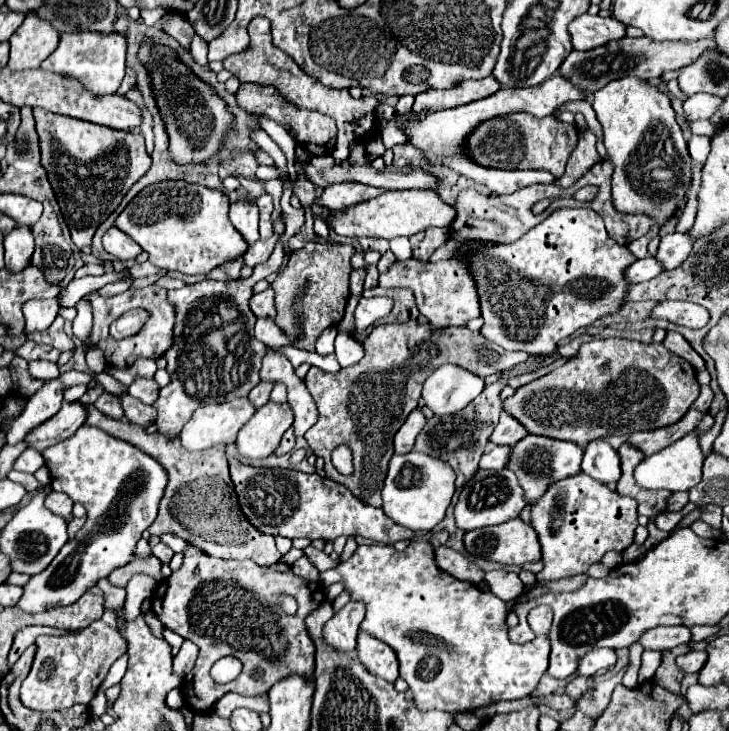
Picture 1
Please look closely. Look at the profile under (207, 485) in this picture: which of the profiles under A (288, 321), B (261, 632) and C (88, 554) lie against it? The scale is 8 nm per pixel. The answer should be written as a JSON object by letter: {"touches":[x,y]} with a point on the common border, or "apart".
{"A":"apart","B":{"touches":[232,559]},"C":{"touches":[146,454]}}

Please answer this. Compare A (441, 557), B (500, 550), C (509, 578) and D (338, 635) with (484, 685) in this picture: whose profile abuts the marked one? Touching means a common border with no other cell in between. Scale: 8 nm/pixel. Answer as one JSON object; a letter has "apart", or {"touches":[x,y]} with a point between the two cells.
{"A":{"touches":[451,574]},"B":"apart","C":{"touches":[496,595]},"D":{"touches":[365,611]}}

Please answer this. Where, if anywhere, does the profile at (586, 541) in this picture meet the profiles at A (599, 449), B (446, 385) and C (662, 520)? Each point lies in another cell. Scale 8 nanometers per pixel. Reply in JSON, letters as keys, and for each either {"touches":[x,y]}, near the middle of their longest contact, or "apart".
{"A":{"touches":[594,478]},"B":"apart","C":"apart"}

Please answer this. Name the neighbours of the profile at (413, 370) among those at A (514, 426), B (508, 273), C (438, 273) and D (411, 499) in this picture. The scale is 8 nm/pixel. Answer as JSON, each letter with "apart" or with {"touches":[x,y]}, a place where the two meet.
{"A":"apart","B":{"touches":[501,346]},"C":{"touches":[445,326]},"D":{"touches":[384,480]}}

